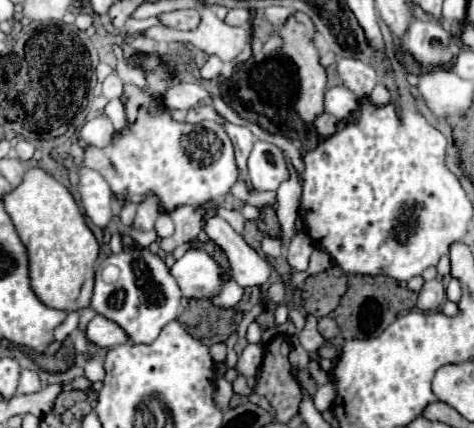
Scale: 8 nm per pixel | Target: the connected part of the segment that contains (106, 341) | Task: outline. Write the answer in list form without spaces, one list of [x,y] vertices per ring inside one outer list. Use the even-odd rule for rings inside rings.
[[[96,315],[88,327],[86,327],[86,335],[92,343],[100,345],[100,347],[114,347],[114,345],[122,345],[122,343],[128,343],[128,333],[116,325],[114,321],[102,317],[102,315]]]

